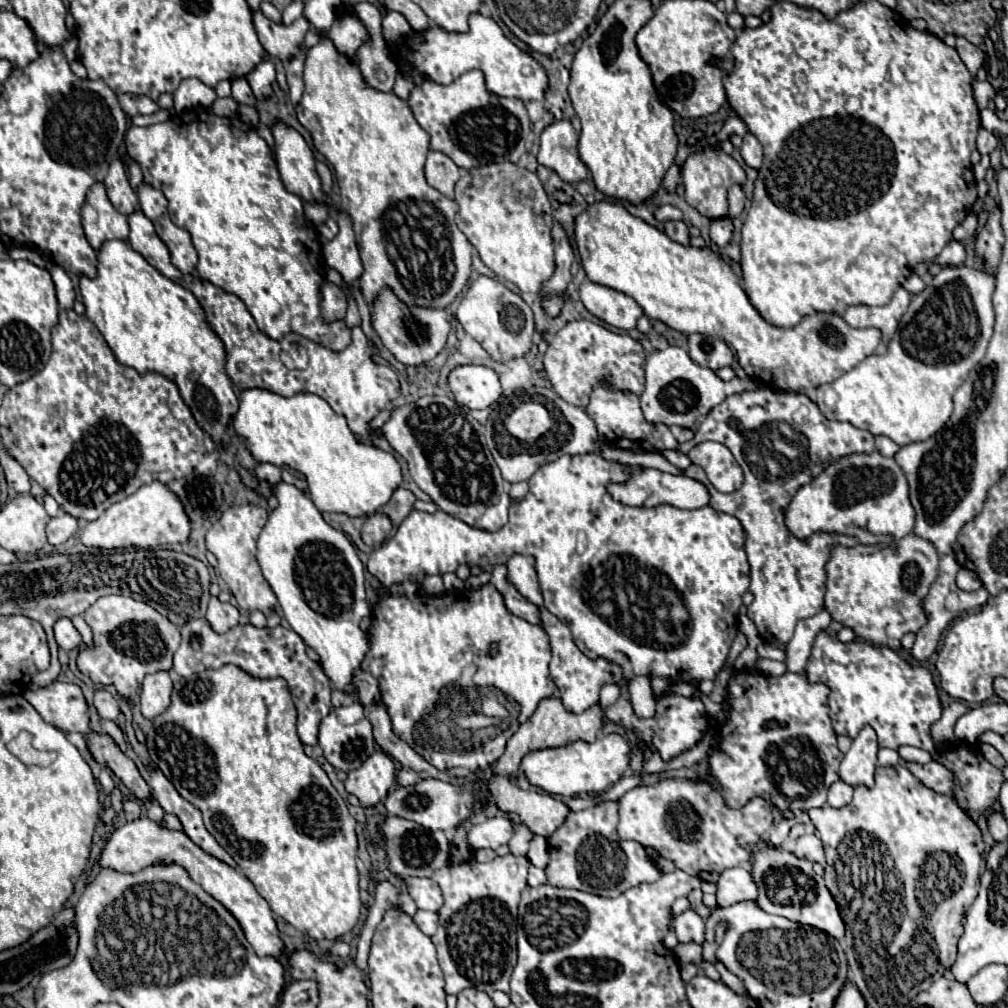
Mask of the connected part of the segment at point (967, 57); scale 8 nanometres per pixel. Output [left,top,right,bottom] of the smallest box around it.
[956,38,986,80]

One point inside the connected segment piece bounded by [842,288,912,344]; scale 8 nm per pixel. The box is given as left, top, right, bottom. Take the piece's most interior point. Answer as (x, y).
(886, 318)

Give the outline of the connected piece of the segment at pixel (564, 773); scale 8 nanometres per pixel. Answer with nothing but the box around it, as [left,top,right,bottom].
[522,734,632,798]

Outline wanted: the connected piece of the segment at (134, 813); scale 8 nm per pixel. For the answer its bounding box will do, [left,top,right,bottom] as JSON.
[124,798,142,822]

